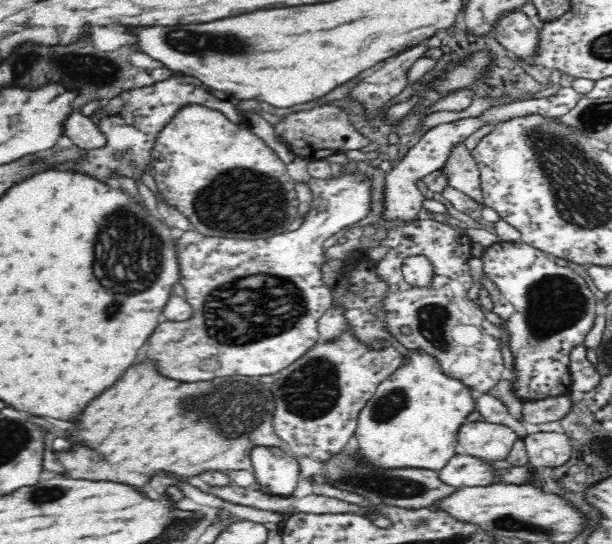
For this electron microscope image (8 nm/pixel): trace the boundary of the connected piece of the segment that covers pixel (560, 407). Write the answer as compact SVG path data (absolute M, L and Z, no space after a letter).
M558 395L547 399L523 403L522 416L530 424L546 424L564 419L572 411L573 402L568 395Z

